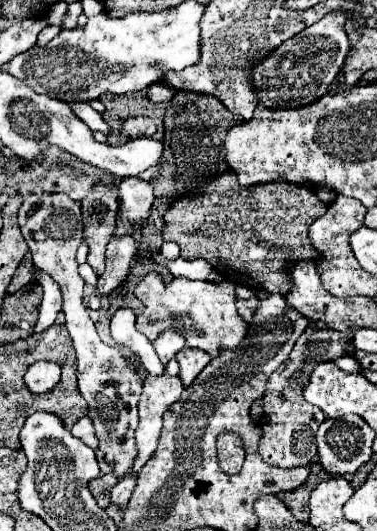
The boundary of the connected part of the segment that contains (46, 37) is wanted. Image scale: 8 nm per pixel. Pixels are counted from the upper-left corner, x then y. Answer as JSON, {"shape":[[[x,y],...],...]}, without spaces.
{"shape":[[[45,26],[43,30],[41,30],[41,34],[39,34],[39,40],[37,40],[37,44],[39,46],[45,46],[45,44],[49,44],[57,34],[61,32],[61,28],[59,26]]]}

